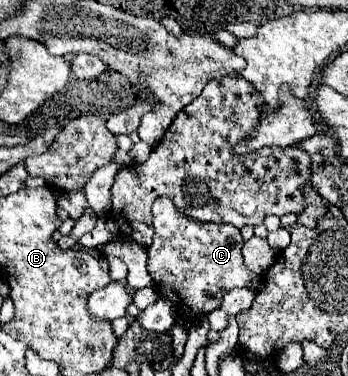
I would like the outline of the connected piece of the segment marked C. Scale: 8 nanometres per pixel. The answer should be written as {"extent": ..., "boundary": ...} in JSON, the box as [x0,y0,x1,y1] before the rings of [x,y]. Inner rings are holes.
{"extent":[148,197,258,323],"boundary":[[[158,197],[152,205],[154,241],[148,247],[148,273],[158,291],[168,297],[178,317],[194,323],[200,315],[220,307],[226,291],[250,285],[258,275],[244,265],[240,229],[228,223],[202,223],[186,217],[170,197]]]}

